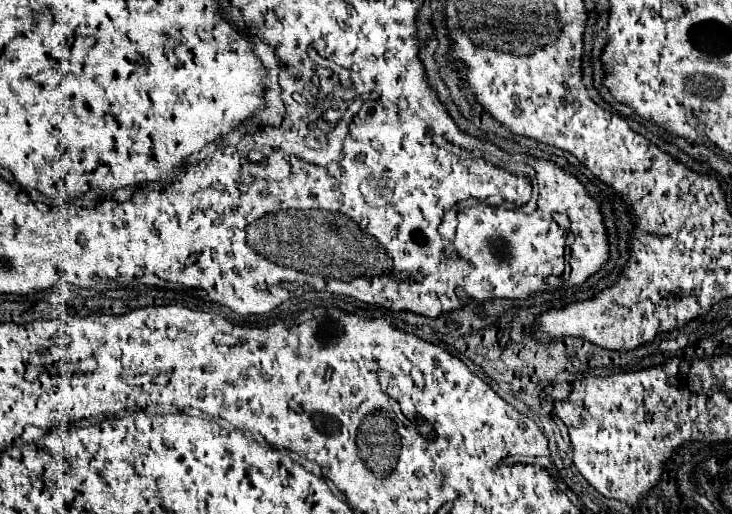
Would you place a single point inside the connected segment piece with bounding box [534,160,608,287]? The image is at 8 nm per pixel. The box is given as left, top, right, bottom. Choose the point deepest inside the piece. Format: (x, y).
(559, 192)

